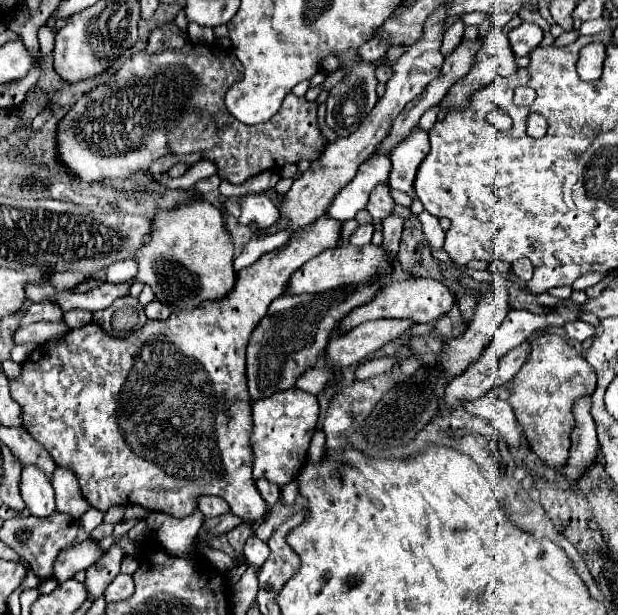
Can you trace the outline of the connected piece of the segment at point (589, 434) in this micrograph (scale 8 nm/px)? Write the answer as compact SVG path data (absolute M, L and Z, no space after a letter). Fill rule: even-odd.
M580 396L572 408L576 426L574 426L572 436L570 436L572 438L570 458L564 466L564 478L568 482L578 480L596 458L598 438L596 438L596 424L590 416L590 406L592 406L590 396Z

